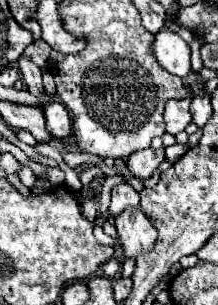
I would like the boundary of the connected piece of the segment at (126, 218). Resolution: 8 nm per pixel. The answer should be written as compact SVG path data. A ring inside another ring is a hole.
M141 207L119 213L115 217L115 229L125 257L139 257L149 253L157 239L157 231Z

